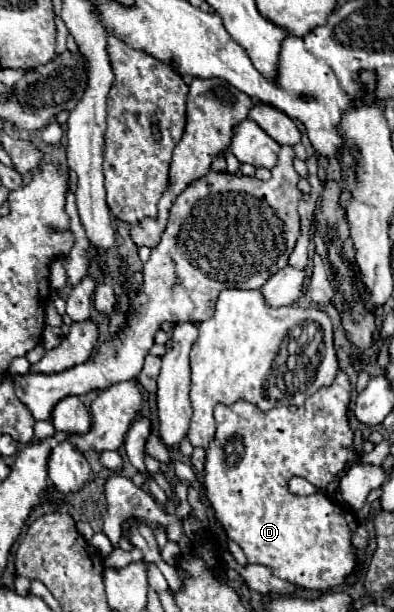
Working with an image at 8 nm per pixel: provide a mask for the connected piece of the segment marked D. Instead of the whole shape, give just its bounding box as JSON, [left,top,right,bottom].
[205,371,359,591]

